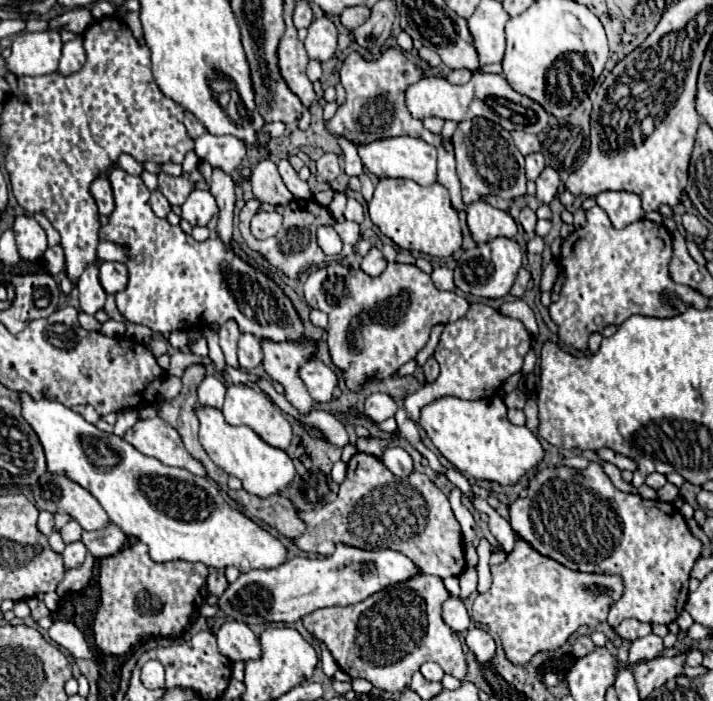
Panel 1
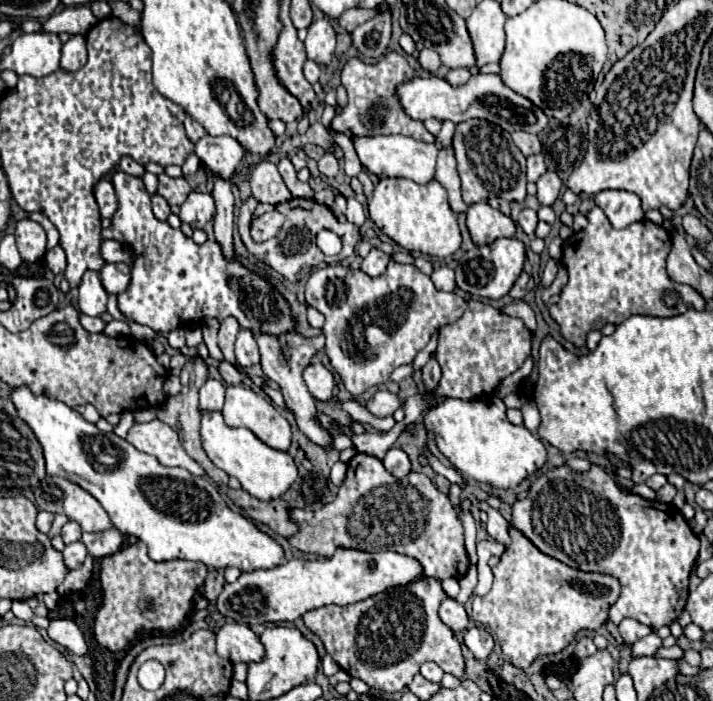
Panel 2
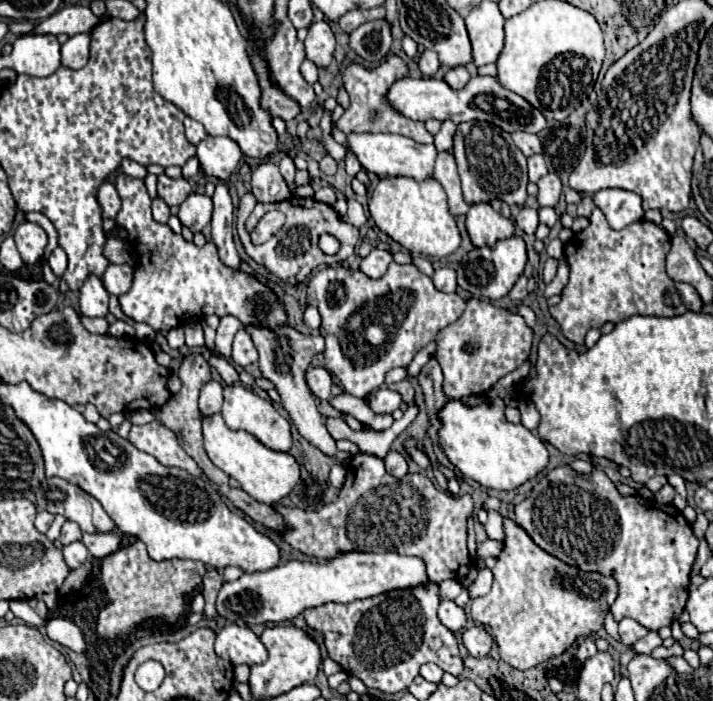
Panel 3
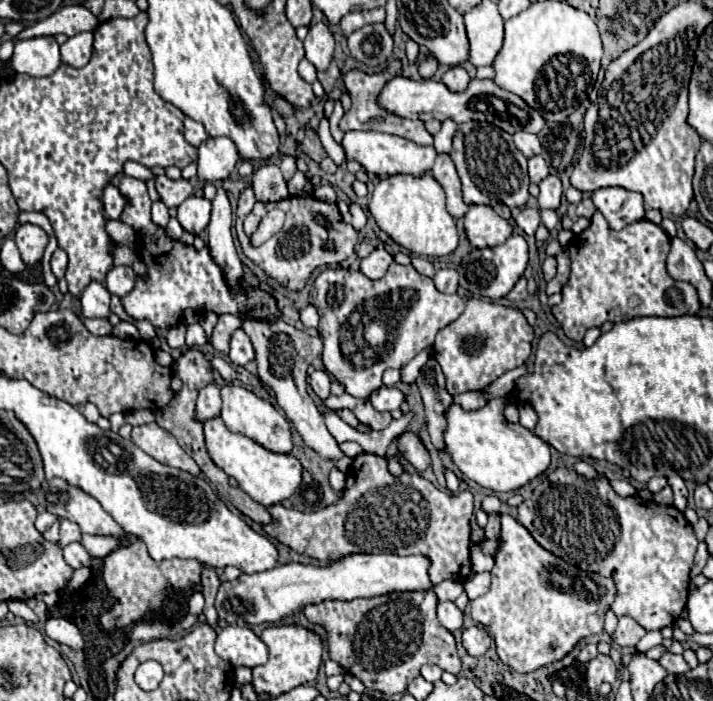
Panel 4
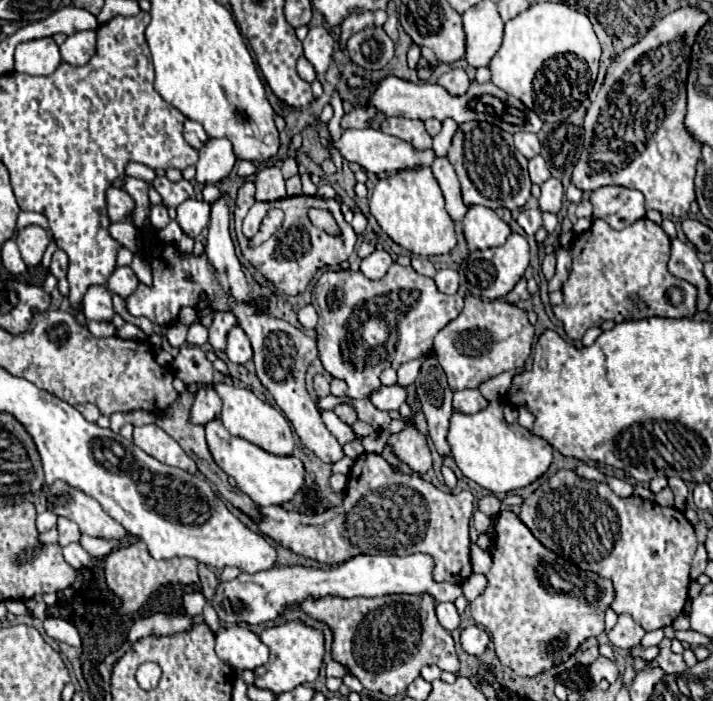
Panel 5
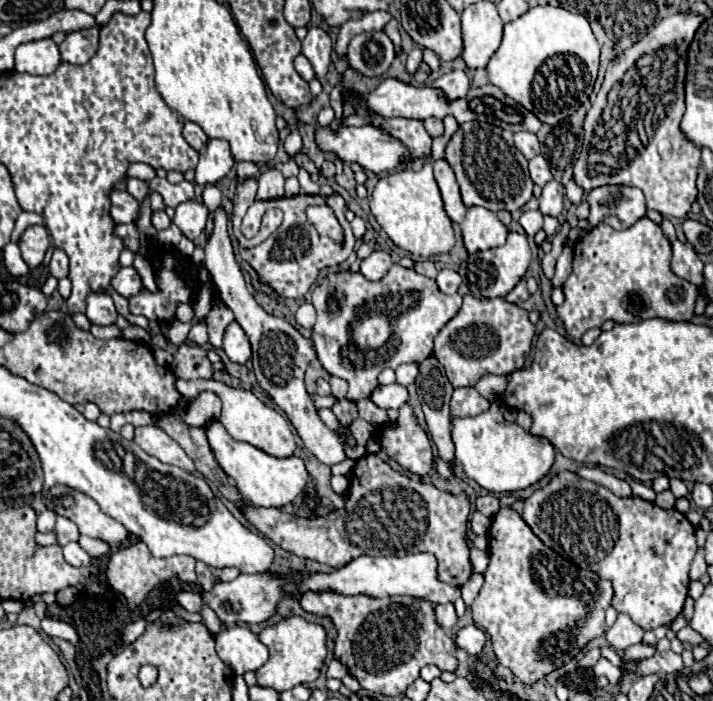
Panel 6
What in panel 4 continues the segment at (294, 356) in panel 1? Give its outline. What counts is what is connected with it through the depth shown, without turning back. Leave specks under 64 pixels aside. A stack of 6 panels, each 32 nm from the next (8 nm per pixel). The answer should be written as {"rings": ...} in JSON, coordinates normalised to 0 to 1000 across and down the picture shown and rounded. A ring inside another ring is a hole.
{"rings":[[[342,456],[339,468],[356,491],[365,542],[379,548],[379,553],[387,559],[390,579],[401,588],[404,599],[412,605],[418,619],[452,653],[477,656],[482,650],[482,645],[474,639],[474,631],[460,616],[460,611],[454,605],[454,593],[446,588],[443,573],[438,571],[438,565],[432,562],[432,553],[429,553],[429,528],[438,519],[438,514],[452,502],[449,479],[435,479],[429,474],[421,474],[396,456],[381,459],[381,462],[367,459],[367,456]]]}

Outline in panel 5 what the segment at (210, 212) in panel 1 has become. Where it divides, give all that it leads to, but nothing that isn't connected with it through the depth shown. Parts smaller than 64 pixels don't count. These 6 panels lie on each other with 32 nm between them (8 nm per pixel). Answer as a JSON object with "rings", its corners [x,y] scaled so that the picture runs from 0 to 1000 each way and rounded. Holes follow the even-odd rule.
{"rings":[[[264,282],[261,288],[255,288],[250,294],[250,305],[247,314],[252,320],[252,325],[275,340],[295,317],[295,291],[289,285],[278,285],[278,282]]]}

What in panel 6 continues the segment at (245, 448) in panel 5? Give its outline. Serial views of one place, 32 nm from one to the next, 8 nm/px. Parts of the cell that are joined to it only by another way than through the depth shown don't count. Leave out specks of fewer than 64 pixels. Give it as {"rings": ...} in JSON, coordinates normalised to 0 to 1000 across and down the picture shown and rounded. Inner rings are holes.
{"rings":[[[300,599],[289,608],[289,619],[292,619],[292,633],[300,645],[303,659],[309,662],[309,668],[331,685],[331,696],[339,702],[342,710],[348,710],[356,722],[387,722],[396,725],[401,719],[407,719],[429,693],[432,685],[432,673],[426,668],[426,659],[415,650],[404,650],[404,653],[387,653],[373,648],[370,642],[353,636],[353,633],[342,633],[337,628],[325,628],[325,622],[320,622],[317,611]]]}

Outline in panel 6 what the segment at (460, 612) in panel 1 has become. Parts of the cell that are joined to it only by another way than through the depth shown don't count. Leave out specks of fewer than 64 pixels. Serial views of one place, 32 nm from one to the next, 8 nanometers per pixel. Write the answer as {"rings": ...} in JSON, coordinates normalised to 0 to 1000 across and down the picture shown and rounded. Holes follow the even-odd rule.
{"rings":[[[614,862],[609,864],[612,873],[612,887],[623,896],[623,899],[634,899],[642,890],[642,879],[637,870],[637,862]]]}

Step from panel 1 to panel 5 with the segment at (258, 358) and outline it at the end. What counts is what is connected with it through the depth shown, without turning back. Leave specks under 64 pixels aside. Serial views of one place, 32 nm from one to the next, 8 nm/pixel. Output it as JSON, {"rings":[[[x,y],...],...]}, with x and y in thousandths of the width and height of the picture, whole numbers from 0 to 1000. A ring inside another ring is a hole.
{"rings":[[[337,465],[325,468],[325,474],[320,476],[317,505],[320,505],[323,516],[328,516],[328,519],[345,519],[348,514],[353,514],[351,485],[348,485],[348,479],[342,476],[342,471]]]}

